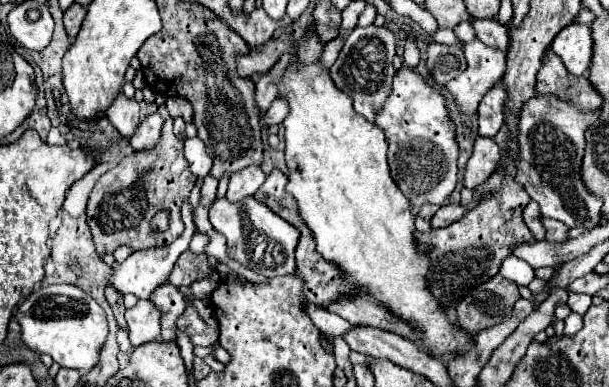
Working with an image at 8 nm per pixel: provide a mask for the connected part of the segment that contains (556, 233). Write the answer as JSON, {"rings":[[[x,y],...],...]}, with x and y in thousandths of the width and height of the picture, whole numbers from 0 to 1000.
{"rings":[[[892,561],[888,571],[892,571],[892,587],[895,587],[895,597],[898,597],[895,618],[898,618],[901,628],[924,628],[924,623],[934,618],[934,612],[931,612],[934,592],[931,592],[928,581],[921,581],[918,571],[911,571],[911,566],[898,566],[898,561]]]}

